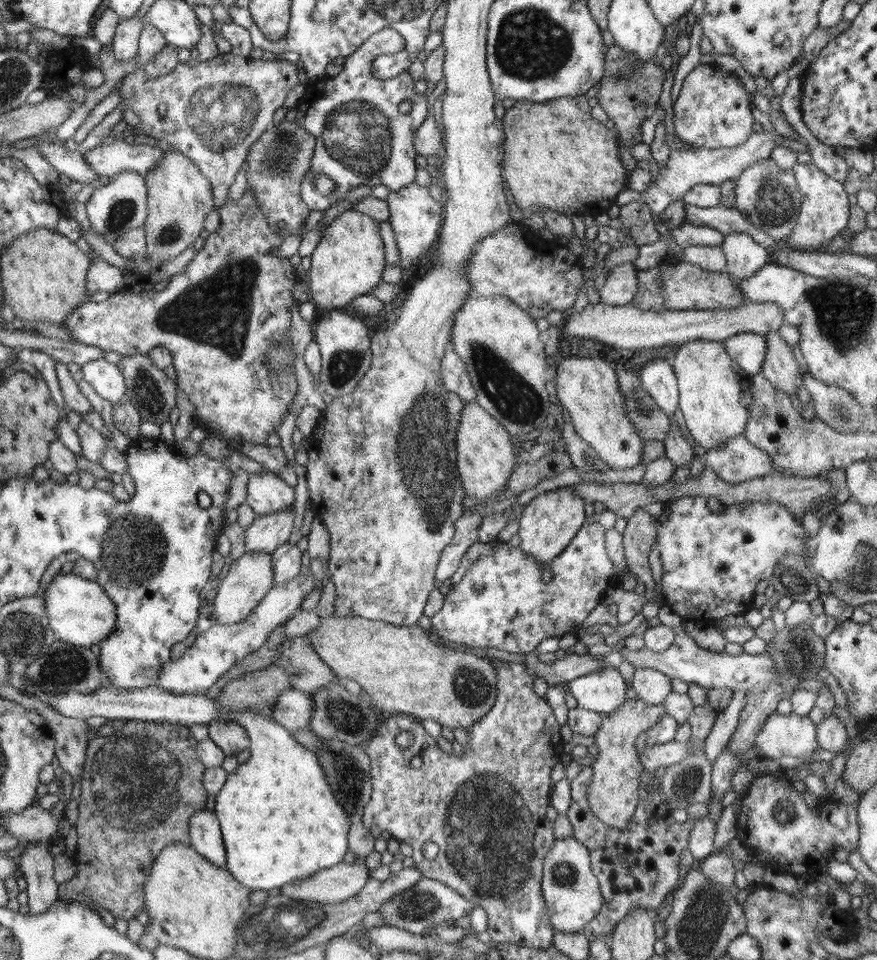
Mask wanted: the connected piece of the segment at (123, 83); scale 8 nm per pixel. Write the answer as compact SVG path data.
M232 52L222 53L212 59L202 61L196 67L187 63L178 63L170 73L154 79L146 77L143 67L128 73L114 88L122 104L132 110L142 122L143 133L155 139L166 140L175 146L181 154L199 169L211 184L214 207L224 206L228 189L233 184L236 174L242 169L252 143L270 127L274 114L282 107L288 92L300 83L296 64L286 60L266 61L237 55Z

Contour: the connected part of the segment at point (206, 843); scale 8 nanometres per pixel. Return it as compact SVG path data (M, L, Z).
M198 810L188 820L191 848L220 869L226 869L225 843L217 816L210 810Z

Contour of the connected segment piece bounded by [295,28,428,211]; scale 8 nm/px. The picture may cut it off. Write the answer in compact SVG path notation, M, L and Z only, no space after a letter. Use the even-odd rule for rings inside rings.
M384 28L366 39L354 54L346 57L343 69L336 76L330 77L325 74L316 82L307 85L305 94L295 106L295 121L316 137L311 172L300 182L300 196L308 205L308 210L326 211L336 202L344 200L346 192L362 184L369 186L385 184L392 192L398 192L416 180L415 159L418 154L414 150L413 140L416 129L424 122L428 114L427 94L419 95L415 91L414 78L411 78L407 72L400 73L394 78L376 78L372 75L372 62L376 56L384 53L397 53L404 47L405 40L394 28ZM404 100L412 101L412 108L406 114L398 109L398 104ZM316 175L332 178L334 191L328 196L314 187L312 180Z

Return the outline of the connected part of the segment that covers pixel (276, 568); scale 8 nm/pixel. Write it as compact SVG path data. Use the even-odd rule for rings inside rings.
M288 541L284 542L272 554L274 585L286 586L290 580L296 578L300 566L302 566L300 549Z

